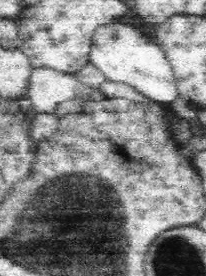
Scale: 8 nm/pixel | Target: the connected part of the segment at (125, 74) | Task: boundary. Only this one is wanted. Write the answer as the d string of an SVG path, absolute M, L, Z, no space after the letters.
M129 24L99 26L92 35L90 61L109 81L127 84L151 101L172 102L177 95L176 77L159 46Z

